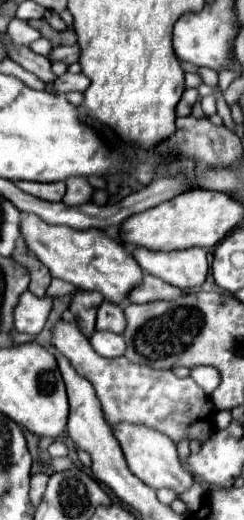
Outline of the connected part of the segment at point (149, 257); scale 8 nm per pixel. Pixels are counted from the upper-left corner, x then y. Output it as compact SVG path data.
M135 248L133 258L147 274L157 276L181 290L199 288L209 270L203 248L187 248L177 252L151 252L145 248Z

